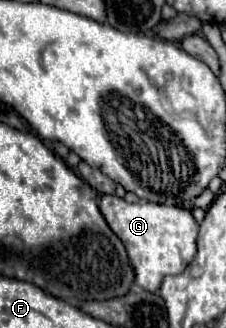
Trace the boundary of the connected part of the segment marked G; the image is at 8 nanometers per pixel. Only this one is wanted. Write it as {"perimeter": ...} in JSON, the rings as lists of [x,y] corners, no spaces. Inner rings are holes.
{"perimeter":[[[101,195],[99,209],[109,229],[123,241],[135,269],[135,283],[143,289],[157,291],[163,277],[181,273],[193,261],[199,225],[189,209],[151,201],[127,203],[117,195]]]}

